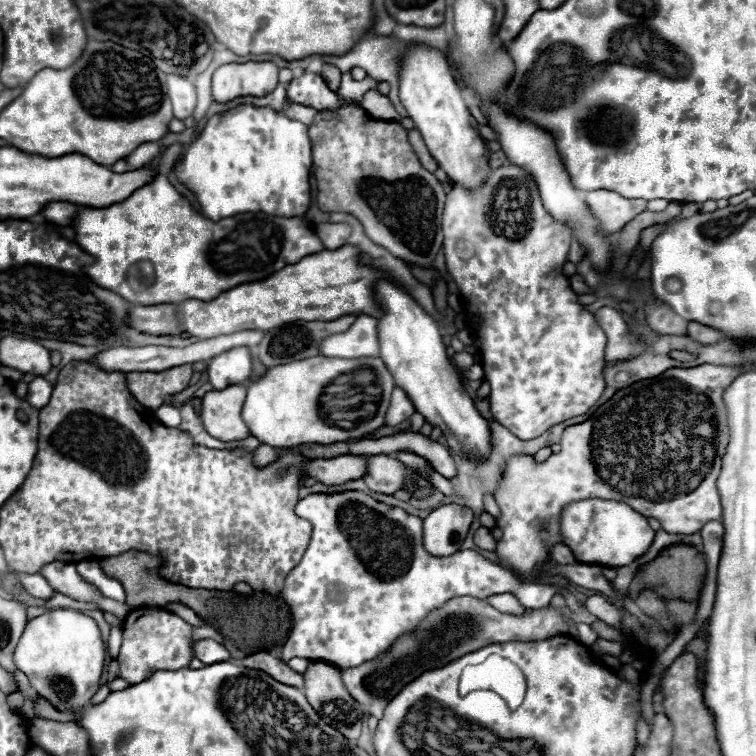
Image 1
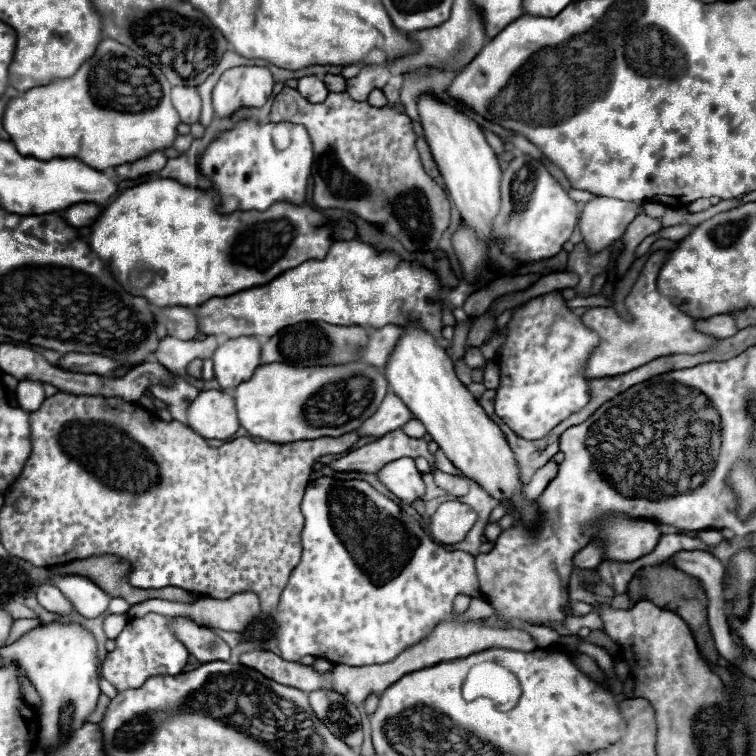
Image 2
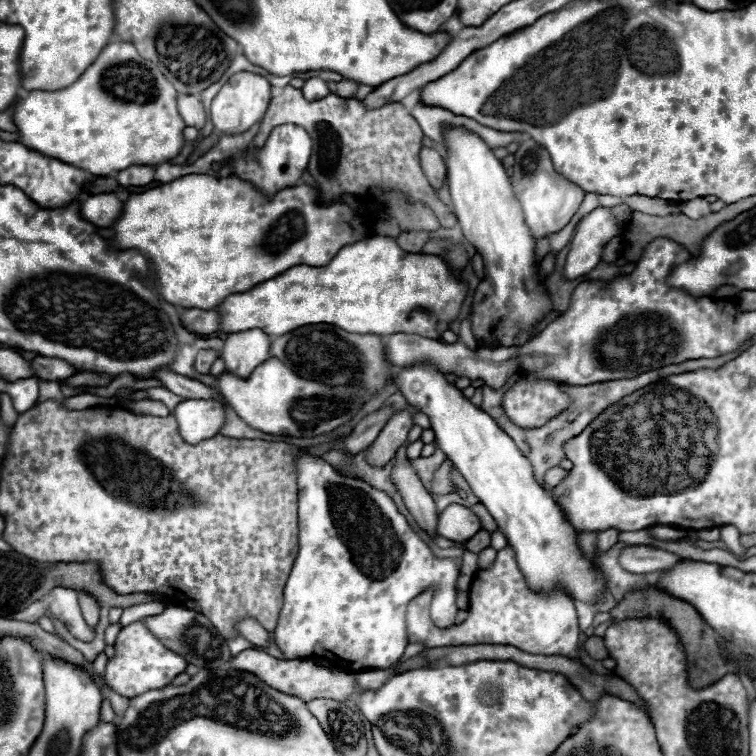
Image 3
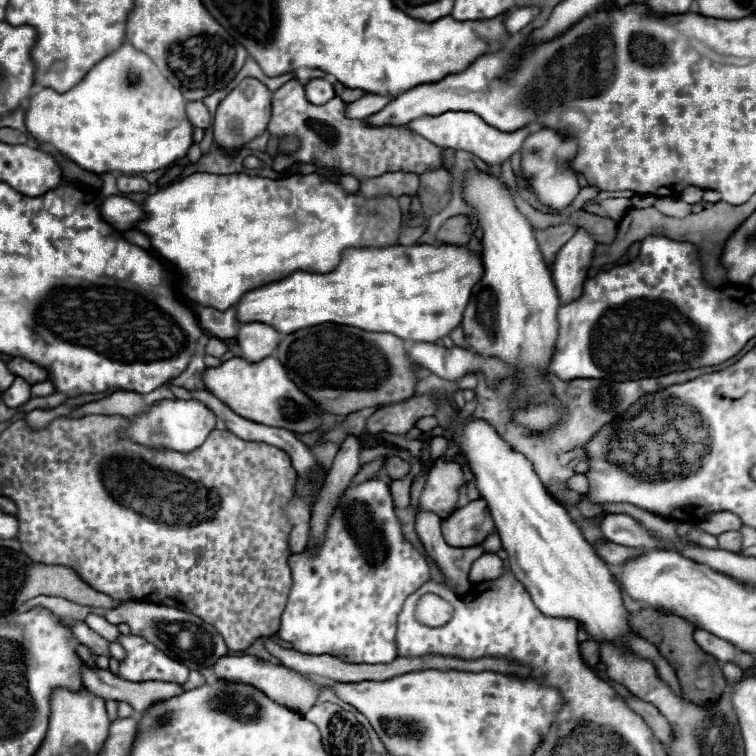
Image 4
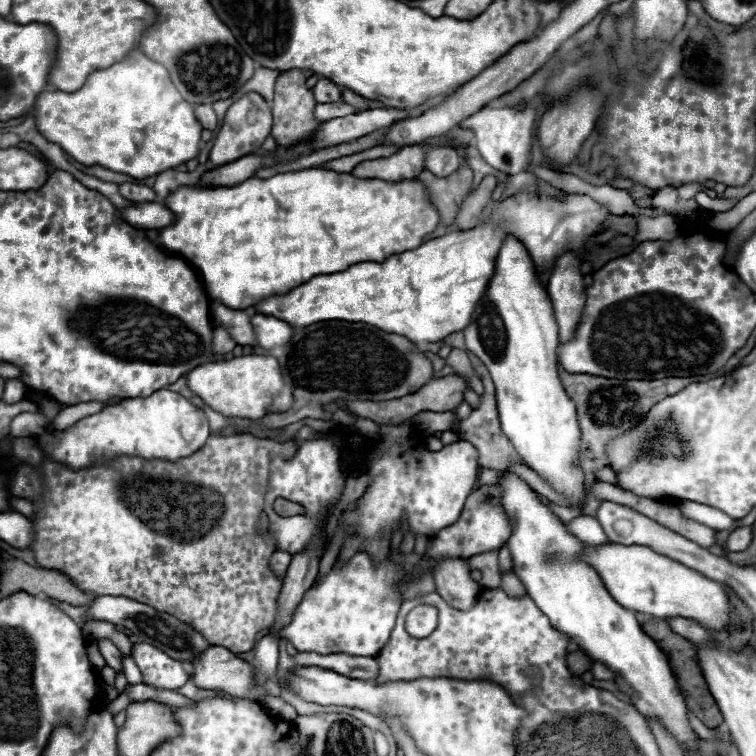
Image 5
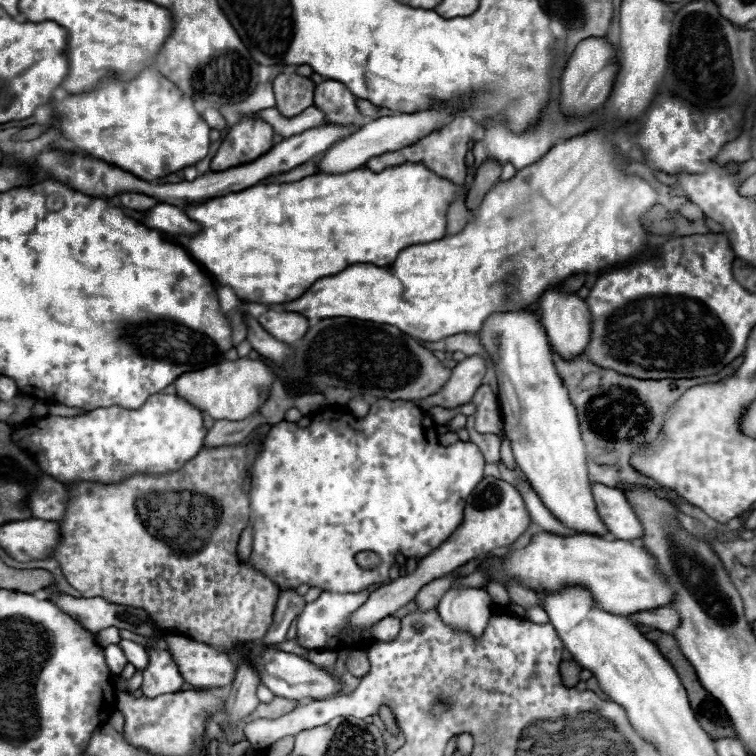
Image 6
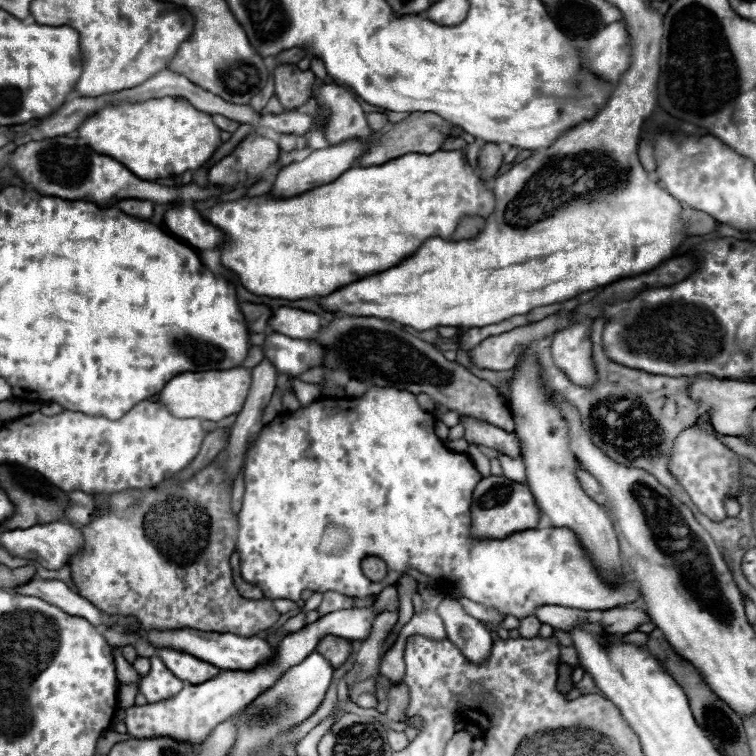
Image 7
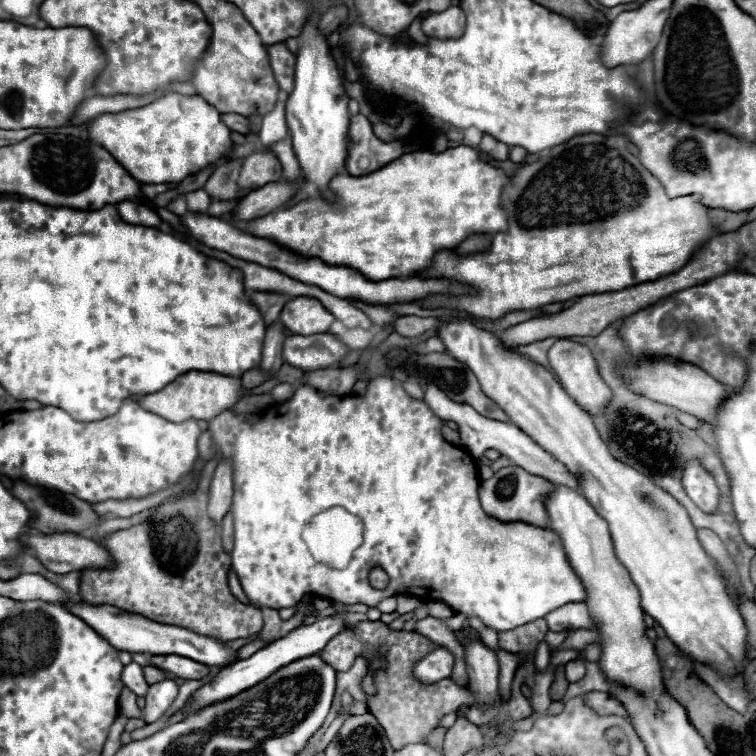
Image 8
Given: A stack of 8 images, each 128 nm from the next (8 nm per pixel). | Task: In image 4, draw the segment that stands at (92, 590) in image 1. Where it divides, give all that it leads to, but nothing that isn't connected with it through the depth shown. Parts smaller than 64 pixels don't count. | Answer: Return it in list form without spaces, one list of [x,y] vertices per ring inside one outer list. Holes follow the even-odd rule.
[[[88,614],[84,622],[86,622],[86,626],[90,626],[90,630],[94,630],[96,634],[100,634],[100,636],[102,636],[102,638],[106,638],[108,642],[114,642],[114,640],[120,636],[118,628],[116,628],[114,624],[110,624],[108,620],[104,620],[102,616]]]

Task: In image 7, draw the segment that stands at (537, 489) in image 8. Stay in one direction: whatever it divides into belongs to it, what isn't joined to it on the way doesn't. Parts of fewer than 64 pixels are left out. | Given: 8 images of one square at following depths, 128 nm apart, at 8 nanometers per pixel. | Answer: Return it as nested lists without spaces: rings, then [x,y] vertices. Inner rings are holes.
[[[506,476],[482,478],[474,490],[472,502],[472,532],[482,538],[506,538],[508,534],[536,528],[540,522],[540,508],[528,488],[528,484],[514,482]]]

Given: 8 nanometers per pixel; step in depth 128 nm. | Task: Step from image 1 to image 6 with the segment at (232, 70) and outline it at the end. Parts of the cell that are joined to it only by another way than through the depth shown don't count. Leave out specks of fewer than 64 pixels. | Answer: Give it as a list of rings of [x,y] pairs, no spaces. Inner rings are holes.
[[[248,118],[238,122],[222,140],[216,156],[210,162],[210,170],[222,172],[246,162],[254,162],[274,146],[272,136],[272,126],[262,120]]]

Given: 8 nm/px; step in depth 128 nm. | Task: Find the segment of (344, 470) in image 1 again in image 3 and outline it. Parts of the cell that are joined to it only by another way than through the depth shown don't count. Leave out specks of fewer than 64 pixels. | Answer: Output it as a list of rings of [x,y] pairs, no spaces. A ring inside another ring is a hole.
[[[404,408],[398,414],[394,414],[394,418],[390,418],[390,422],[386,422],[386,426],[382,428],[382,434],[378,434],[378,438],[374,440],[370,452],[368,452],[368,460],[374,466],[384,466],[398,450],[400,444],[406,442],[406,436],[410,432],[410,428],[414,426],[412,416],[418,412],[418,408]]]

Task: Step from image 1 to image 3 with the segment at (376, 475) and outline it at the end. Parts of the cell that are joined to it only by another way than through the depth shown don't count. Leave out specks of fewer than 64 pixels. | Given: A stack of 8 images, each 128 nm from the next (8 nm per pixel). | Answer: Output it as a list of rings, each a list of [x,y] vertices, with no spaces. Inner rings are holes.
[[[408,443],[401,446],[396,453],[396,464],[392,470],[391,481],[396,484],[398,492],[402,494],[406,508],[414,516],[416,524],[426,530],[430,536],[436,536],[436,524],[438,524],[438,510],[434,506],[432,496],[424,490],[421,480],[413,468],[406,468]]]

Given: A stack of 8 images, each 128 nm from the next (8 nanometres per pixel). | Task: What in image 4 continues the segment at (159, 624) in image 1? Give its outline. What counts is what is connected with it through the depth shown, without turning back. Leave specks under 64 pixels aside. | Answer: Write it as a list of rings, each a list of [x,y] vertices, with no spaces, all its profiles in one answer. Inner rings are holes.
[[[120,636],[118,642],[126,650],[124,662],[120,662],[118,676],[130,682],[146,682],[146,680],[160,680],[172,684],[184,684],[188,680],[188,668],[174,658],[166,656],[154,644],[146,642],[140,636]]]

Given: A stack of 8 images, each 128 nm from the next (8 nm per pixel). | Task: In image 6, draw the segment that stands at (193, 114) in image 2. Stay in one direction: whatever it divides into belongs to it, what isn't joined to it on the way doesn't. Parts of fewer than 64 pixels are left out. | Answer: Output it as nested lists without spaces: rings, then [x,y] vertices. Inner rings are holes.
[[[206,108],[202,112],[202,116],[204,116],[204,120],[208,122],[210,128],[216,128],[216,130],[224,130],[226,128],[226,120],[222,118],[222,114],[216,108]]]

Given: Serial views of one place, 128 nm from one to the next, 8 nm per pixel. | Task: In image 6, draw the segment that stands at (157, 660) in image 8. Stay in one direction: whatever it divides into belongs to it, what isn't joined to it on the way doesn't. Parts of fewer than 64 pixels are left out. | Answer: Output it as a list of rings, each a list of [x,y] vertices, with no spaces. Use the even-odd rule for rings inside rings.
[[[168,636],[164,648],[172,654],[182,678],[196,688],[230,686],[234,680],[236,666],[222,650],[186,636]]]

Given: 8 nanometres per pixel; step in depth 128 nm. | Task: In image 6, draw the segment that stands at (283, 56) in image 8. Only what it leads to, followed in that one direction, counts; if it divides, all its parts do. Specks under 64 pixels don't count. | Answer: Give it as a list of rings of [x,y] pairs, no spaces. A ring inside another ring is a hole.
[[[286,72],[278,74],[274,80],[276,108],[284,116],[296,116],[308,106],[314,104],[314,88],[316,84],[300,74]]]

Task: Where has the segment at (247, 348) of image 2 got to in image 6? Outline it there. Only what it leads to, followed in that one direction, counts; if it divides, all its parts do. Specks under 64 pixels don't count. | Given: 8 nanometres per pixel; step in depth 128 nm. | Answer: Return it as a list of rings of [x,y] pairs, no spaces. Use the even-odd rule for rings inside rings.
[[[268,310],[266,314],[262,314],[258,318],[258,322],[276,340],[286,342],[286,344],[296,342],[310,328],[310,320],[306,316],[302,316],[302,314],[298,314],[298,312],[274,312],[274,310]]]

